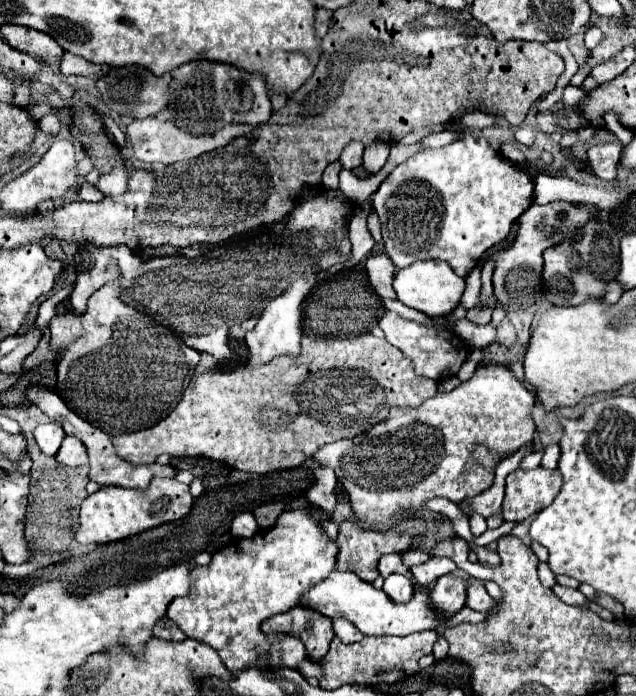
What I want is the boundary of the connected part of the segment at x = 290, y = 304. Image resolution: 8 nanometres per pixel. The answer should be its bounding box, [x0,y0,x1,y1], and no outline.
[245,268,317,366]

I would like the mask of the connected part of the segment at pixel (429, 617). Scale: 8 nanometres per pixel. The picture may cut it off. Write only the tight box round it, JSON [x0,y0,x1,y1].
[301,570,445,636]

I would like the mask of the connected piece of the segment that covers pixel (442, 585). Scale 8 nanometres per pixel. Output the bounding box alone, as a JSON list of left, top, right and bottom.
[431,570,467,616]

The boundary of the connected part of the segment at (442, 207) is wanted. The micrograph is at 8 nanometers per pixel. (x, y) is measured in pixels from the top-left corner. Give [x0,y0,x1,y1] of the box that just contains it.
[373,132,533,276]

